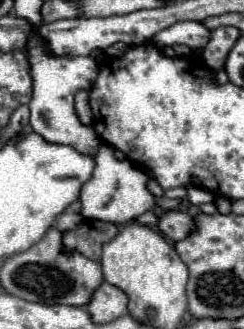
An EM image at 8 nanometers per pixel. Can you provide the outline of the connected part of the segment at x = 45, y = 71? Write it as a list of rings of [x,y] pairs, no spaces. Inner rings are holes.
[[[31,36],[29,44],[29,62],[31,62],[31,76],[33,76],[33,98],[29,102],[31,108],[31,128],[35,134],[39,134],[45,142],[51,144],[71,144],[75,150],[83,154],[95,154],[99,146],[99,138],[91,126],[85,126],[79,122],[75,108],[73,108],[73,96],[77,90],[91,88],[91,82],[97,78],[97,62],[89,56],[53,56],[47,54],[41,38]]]

